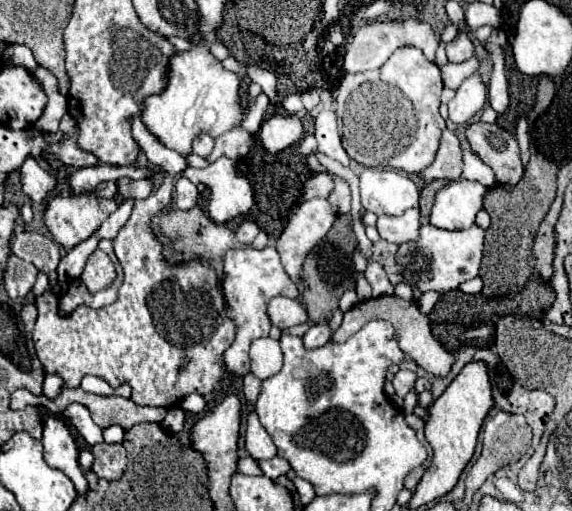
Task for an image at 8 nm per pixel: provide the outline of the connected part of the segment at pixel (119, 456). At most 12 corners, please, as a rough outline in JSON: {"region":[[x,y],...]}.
{"region":[[96,443],[92,471],[120,479],[128,459],[122,443]]}

